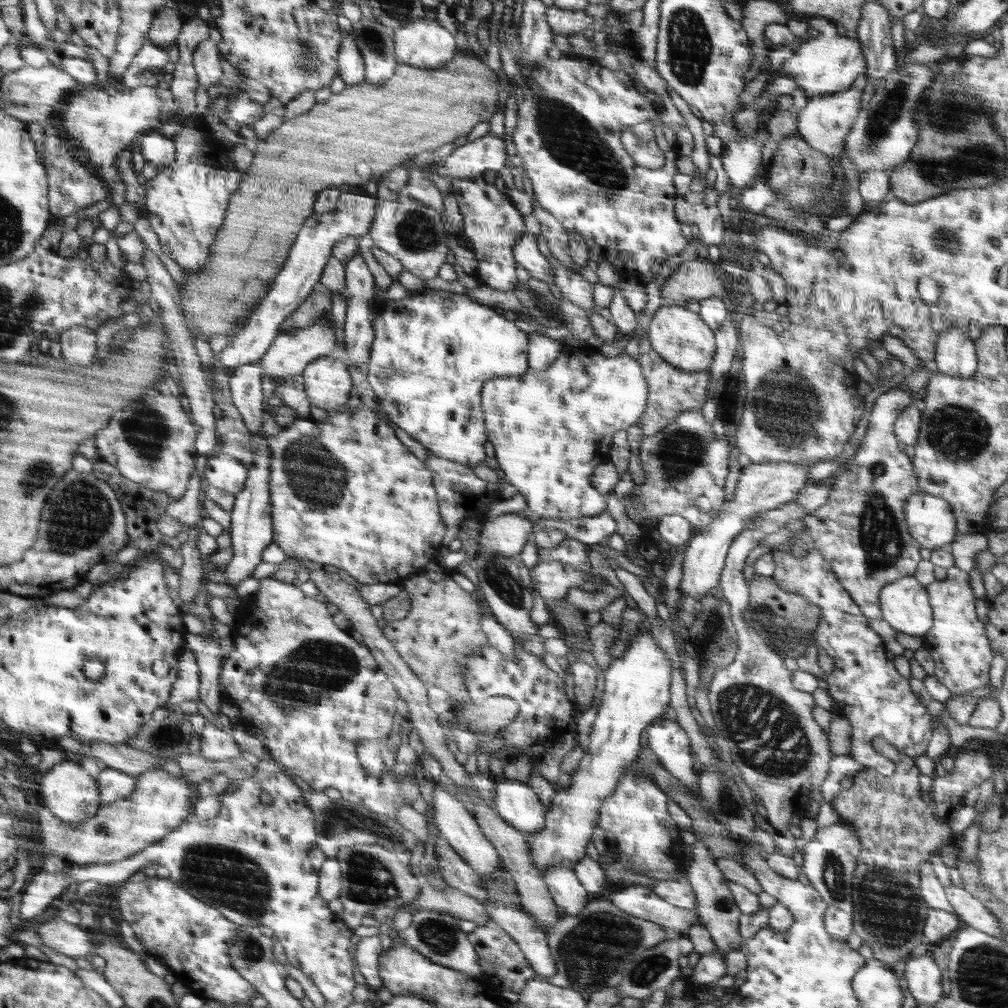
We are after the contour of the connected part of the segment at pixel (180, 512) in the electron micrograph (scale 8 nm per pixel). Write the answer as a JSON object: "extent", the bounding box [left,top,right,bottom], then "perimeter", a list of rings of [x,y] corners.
{"extent":[167,471,206,526],"perimeter":[[[196,471],[192,476],[193,479],[187,486],[187,492],[175,501],[171,501],[167,509],[168,516],[177,518],[188,526],[194,526],[201,522],[199,511],[199,506],[201,506],[200,497],[202,496],[206,482],[203,472]]]}

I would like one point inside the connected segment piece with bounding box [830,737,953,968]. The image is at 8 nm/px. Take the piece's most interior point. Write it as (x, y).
(898, 831)

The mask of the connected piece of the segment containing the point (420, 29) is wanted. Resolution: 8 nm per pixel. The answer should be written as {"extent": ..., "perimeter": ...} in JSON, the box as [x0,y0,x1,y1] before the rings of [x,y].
{"extent":[394,19,457,69],"perimeter":[[[418,19],[394,31],[395,58],[400,58],[405,65],[420,69],[438,68],[453,60],[457,51],[454,36],[440,25],[437,19]]]}

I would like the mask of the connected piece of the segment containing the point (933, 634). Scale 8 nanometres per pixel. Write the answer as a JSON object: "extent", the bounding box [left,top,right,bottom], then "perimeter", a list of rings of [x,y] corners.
{"extent":[924,566,994,695],"perimeter":[[[954,566],[947,578],[928,585],[928,601],[932,607],[933,624],[924,636],[924,648],[935,662],[933,674],[950,690],[951,695],[963,695],[989,684],[989,670],[994,654],[986,637],[985,625],[978,620],[976,596],[972,593],[970,574]]]}

